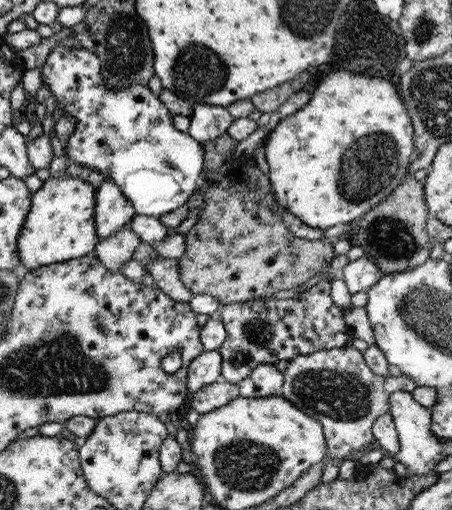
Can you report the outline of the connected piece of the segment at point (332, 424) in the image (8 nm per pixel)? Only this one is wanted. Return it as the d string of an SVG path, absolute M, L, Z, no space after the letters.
M352 346L320 350L308 355L298 356L289 361L284 373L281 396L293 403L301 412L321 423L326 440L326 451L329 458L344 460L357 457L375 444L372 426L376 417L389 411L389 397L393 391L412 392L416 382L408 376L377 376L366 365L364 354Z

